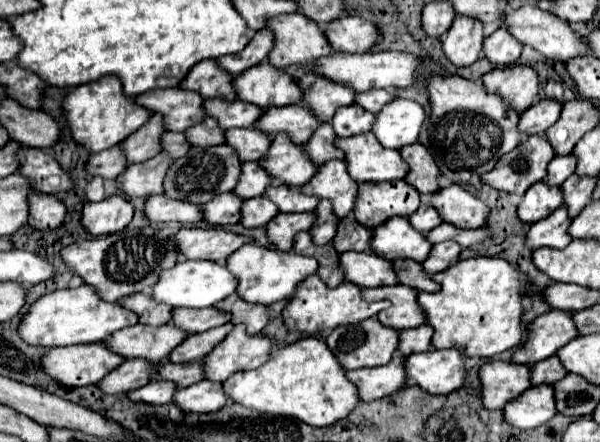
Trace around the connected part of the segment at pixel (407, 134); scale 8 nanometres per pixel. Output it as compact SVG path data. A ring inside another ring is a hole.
M395 99L383 105L379 113L375 113L371 133L383 147L401 149L417 141L423 121L425 111L421 105L409 99Z

